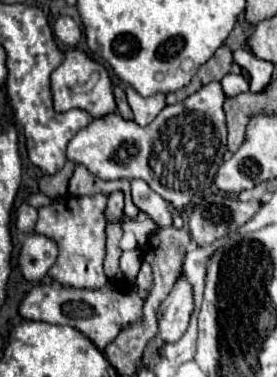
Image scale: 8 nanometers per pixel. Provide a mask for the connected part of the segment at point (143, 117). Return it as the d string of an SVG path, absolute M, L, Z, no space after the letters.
M130 86L126 88L126 98L128 98L128 104L134 112L134 120L140 126L148 126L158 116L158 112L166 106L166 96L164 94L154 94L154 96L144 98L144 96L136 94L136 90L132 90Z

